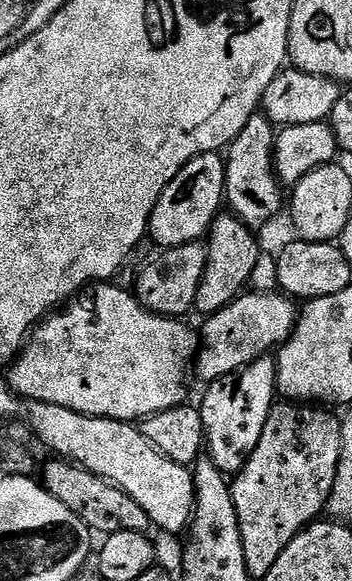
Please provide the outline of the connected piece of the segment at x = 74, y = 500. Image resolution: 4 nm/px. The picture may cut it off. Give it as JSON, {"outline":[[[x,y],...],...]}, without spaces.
{"outline":[[[57,457],[51,458],[51,460],[51,463],[41,464],[40,482],[42,486],[48,493],[52,493],[52,497],[56,497],[61,503],[68,505],[72,509],[72,513],[76,513],[76,517],[80,517],[80,521],[84,521],[84,525],[90,528],[91,532],[98,534],[99,531],[99,536],[105,537],[121,531],[131,531],[132,533],[145,535],[151,530],[152,524],[148,513],[144,513],[144,509],[140,509],[140,505],[136,505],[136,501],[132,501],[132,497],[128,497],[128,493],[120,490],[115,483],[109,483],[107,479],[101,479],[96,473],[79,467],[76,463]]]}

